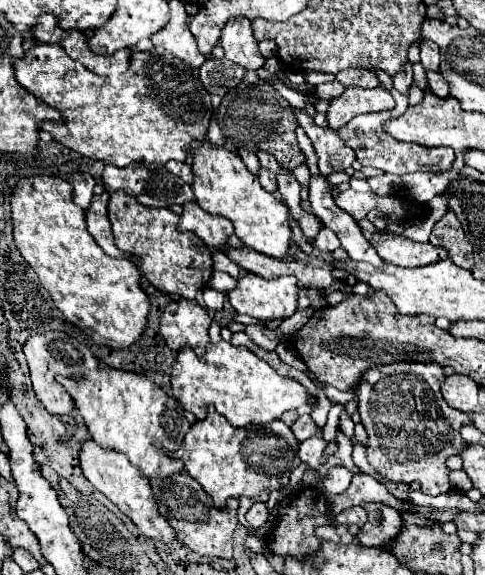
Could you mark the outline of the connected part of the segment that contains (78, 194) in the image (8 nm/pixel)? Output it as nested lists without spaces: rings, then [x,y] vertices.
[[[74,173],[72,187],[74,187],[74,203],[82,209],[88,209],[94,197],[94,187],[96,187],[94,177],[90,173]]]

